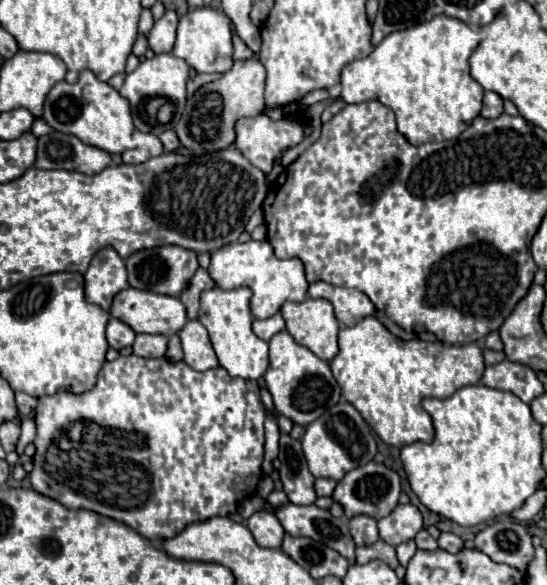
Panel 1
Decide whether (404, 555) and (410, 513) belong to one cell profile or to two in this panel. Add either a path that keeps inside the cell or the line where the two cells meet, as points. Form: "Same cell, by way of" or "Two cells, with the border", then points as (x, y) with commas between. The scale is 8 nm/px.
Two cells, with the border (395, 548), (398, 545), (400, 545), (400, 543), (405, 543), (406, 541), (414, 540)

